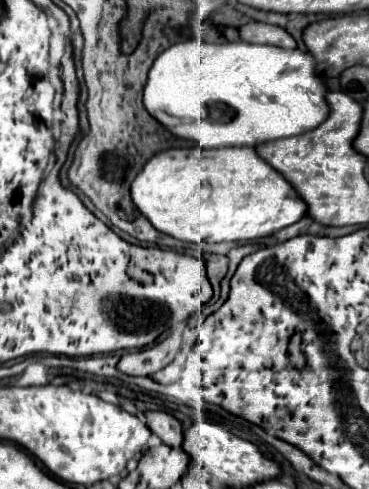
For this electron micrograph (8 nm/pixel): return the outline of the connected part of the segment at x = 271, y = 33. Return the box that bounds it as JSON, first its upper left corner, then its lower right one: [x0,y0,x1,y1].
[240,22,296,48]

